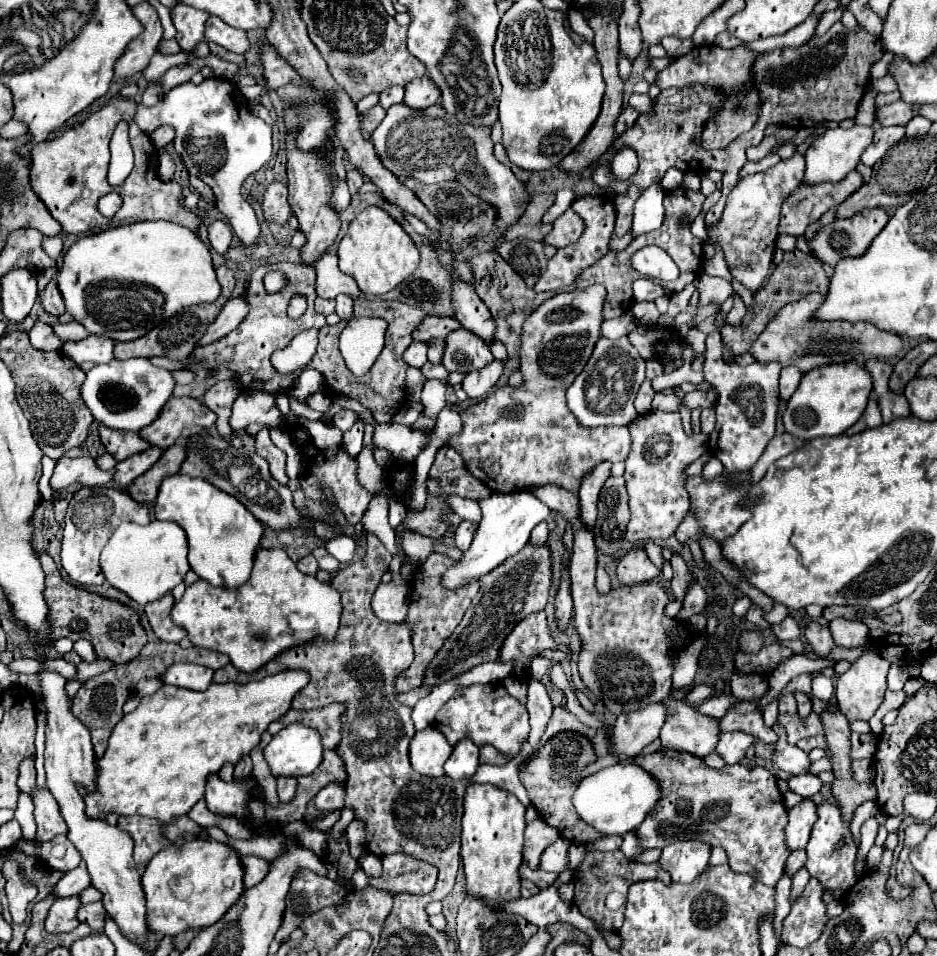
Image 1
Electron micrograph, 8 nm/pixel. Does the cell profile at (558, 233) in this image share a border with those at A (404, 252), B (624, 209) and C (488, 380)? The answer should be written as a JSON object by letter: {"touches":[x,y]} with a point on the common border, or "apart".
{"A":"apart","B":"apart","C":"apart"}

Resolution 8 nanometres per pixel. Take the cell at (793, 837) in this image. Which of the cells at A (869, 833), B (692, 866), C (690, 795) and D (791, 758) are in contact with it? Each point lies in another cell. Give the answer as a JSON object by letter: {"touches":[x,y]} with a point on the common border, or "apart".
{"A":"apart","B":"apart","C":{"touches":[785,834]},"D":"apart"}

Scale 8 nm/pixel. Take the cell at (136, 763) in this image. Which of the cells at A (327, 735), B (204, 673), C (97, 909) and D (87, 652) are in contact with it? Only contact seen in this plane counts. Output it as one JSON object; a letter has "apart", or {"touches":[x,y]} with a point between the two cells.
{"A":{"touches":[277,718]},"B":{"touches":[189,689]},"C":"apart","D":"apart"}

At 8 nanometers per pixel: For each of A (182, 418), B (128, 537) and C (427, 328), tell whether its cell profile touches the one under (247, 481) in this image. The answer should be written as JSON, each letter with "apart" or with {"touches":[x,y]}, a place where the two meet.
{"A":{"touches":[193,435]},"B":"apart","C":"apart"}

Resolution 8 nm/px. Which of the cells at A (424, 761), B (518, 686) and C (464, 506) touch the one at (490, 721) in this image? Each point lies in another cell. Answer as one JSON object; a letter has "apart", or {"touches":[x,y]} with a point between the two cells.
{"A":{"touches":[443,735]},"B":{"touches":[512,695]},"C":"apart"}

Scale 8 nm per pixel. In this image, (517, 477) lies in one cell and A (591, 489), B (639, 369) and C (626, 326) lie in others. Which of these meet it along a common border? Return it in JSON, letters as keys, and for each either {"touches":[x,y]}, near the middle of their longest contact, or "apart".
{"A":{"touches":[591,470]},"B":{"touches":[569,408]},"C":{"touches":[600,327]}}

